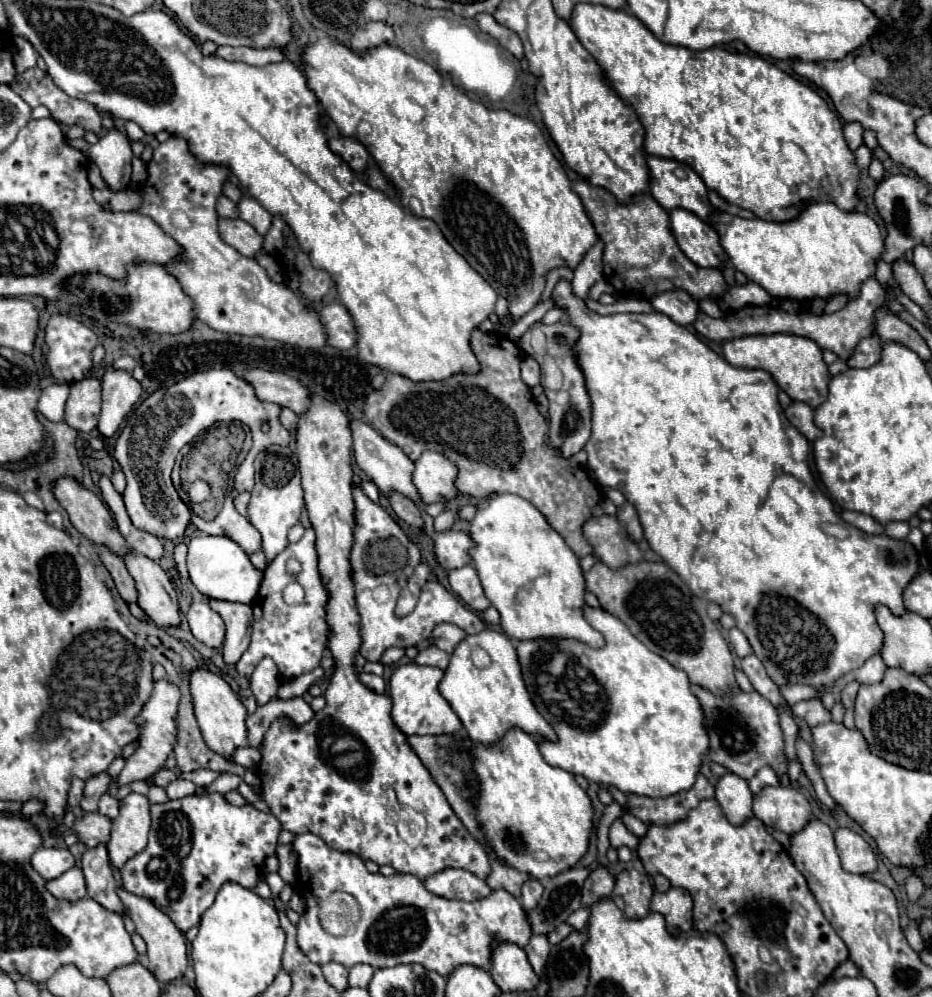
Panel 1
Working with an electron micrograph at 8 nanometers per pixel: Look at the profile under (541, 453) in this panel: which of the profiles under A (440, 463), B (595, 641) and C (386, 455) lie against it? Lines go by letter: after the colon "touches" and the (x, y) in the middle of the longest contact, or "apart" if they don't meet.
A: touches (449, 460)
B: touches (545, 518)
C: touches (389, 440)

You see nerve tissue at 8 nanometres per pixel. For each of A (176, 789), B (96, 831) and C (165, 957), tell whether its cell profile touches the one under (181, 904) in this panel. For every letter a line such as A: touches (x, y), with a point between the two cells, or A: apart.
A: touches (183, 797)
B: apart
C: touches (149, 900)

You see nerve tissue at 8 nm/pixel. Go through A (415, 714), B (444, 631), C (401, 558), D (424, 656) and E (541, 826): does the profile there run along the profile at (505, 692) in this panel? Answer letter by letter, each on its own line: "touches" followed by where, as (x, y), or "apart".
A: touches (449, 703)
B: touches (458, 644)
C: touches (477, 632)
D: touches (449, 662)
E: touches (501, 737)

